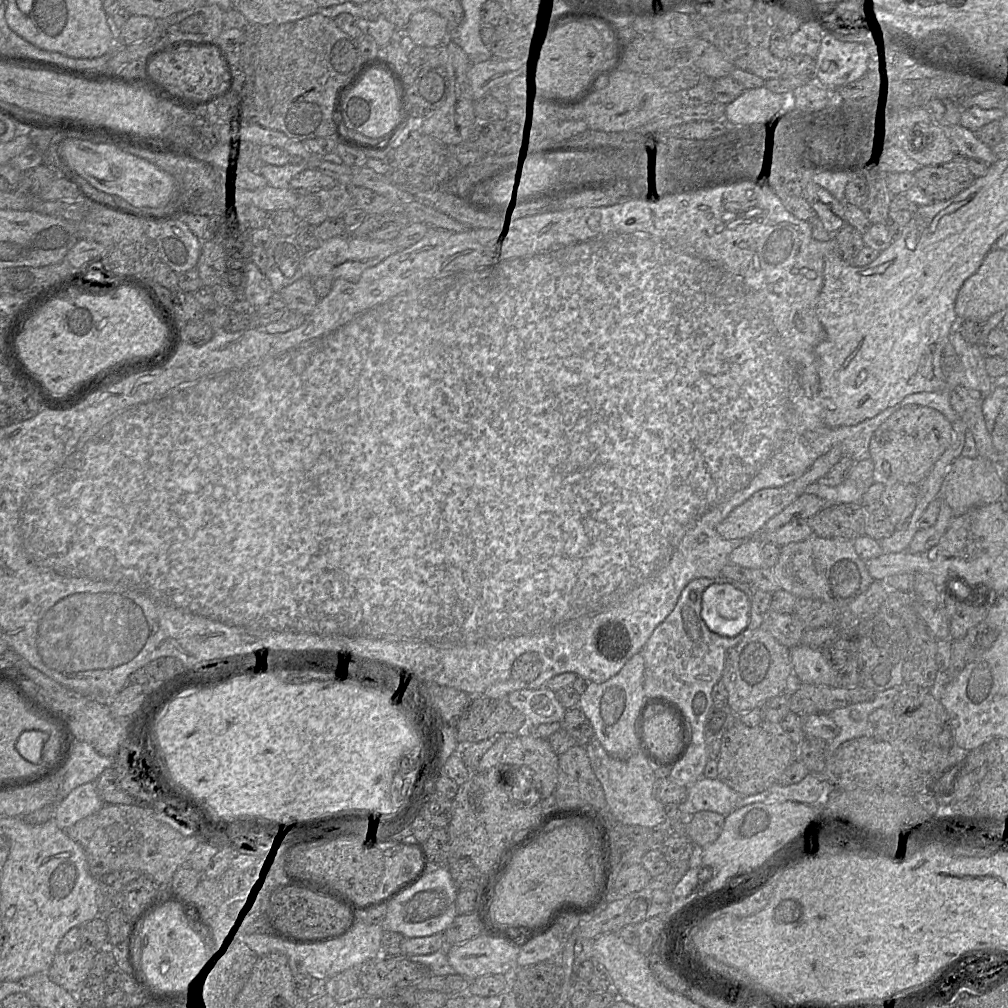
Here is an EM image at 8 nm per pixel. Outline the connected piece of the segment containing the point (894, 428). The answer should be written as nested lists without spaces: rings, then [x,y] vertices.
[[[907,405],[895,411],[873,433],[869,443],[869,458],[874,464],[875,481],[888,484],[920,484],[937,459],[953,439],[952,423],[934,408]]]

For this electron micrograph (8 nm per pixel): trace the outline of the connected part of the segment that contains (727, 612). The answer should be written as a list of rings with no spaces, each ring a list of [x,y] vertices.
[[[713,583],[703,592],[701,616],[708,628],[721,636],[734,637],[750,619],[747,595],[730,583]]]

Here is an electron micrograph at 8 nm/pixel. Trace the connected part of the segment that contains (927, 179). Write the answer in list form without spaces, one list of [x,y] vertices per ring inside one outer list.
[[[958,154],[950,162],[942,165],[921,166],[914,175],[916,186],[932,203],[953,198],[976,179],[968,167],[968,159]]]

